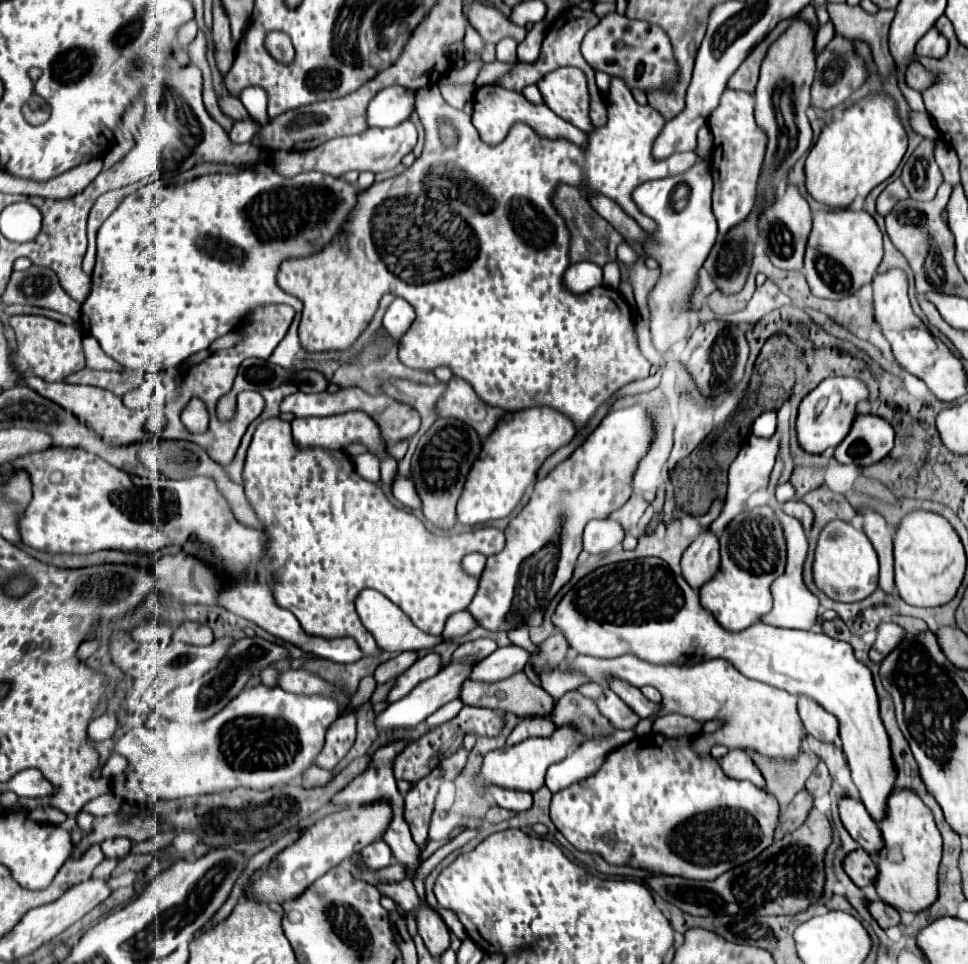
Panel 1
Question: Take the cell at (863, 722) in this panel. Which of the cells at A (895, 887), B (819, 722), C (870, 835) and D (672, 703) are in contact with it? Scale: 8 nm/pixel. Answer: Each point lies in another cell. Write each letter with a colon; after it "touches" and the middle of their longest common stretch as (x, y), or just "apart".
A: touches (885, 806)
B: touches (824, 710)
C: touches (868, 812)
D: touches (689, 665)

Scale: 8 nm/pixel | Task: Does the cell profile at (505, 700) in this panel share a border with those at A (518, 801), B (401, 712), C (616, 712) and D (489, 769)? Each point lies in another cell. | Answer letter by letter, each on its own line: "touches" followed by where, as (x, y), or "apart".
A: apart
B: touches (461, 688)
C: apart
D: apart

